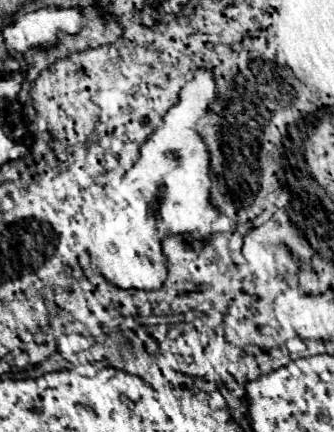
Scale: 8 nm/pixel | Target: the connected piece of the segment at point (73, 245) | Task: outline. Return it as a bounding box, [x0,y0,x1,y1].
[68,69,218,291]

